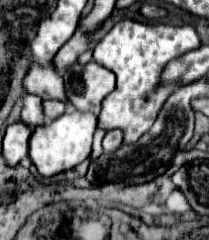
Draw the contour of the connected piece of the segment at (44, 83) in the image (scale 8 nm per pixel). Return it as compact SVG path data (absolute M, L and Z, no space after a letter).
M31 63L29 73L25 75L25 91L31 95L37 95L41 99L59 99L65 101L65 89L63 79L57 75L51 67L43 67L39 63Z

